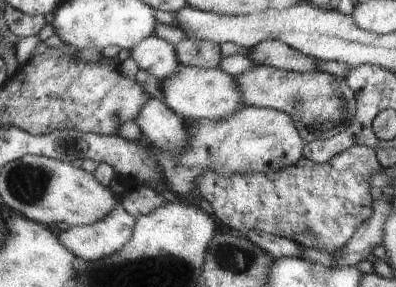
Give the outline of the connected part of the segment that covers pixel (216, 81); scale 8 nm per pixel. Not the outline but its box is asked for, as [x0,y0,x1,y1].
[161,64,246,119]

